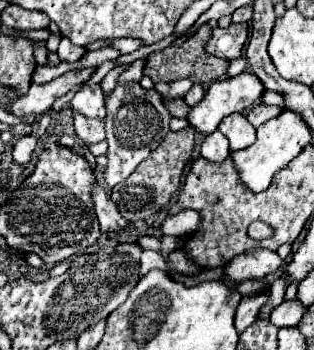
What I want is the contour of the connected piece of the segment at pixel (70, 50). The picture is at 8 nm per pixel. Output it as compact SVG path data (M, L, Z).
M62 38L60 46L58 46L58 56L62 62L76 62L84 56L86 48L84 46L74 46L68 38Z

